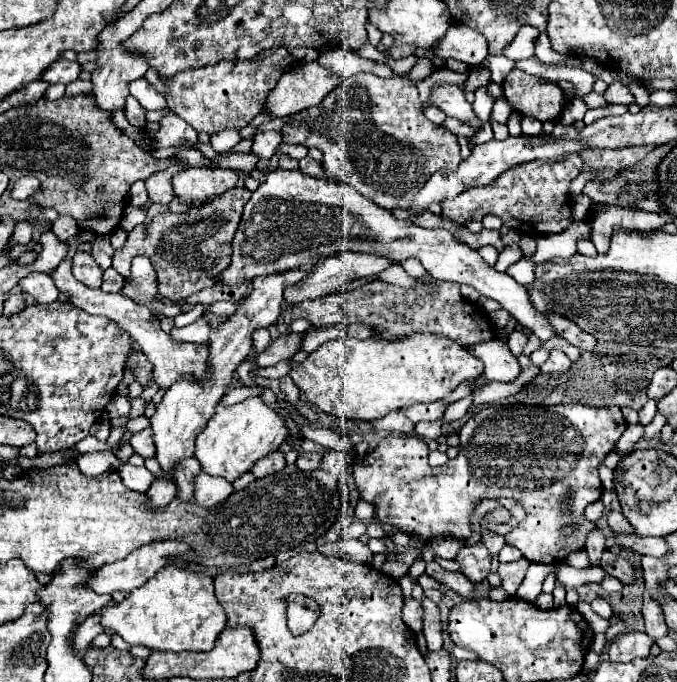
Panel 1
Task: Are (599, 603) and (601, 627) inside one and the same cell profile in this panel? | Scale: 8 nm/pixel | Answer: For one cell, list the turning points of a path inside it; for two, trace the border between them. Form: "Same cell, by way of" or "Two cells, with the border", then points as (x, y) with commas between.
Two cells, with the border (590, 604), (592, 610), (594, 610), (594, 612), (596, 612), (598, 616), (610, 619)

